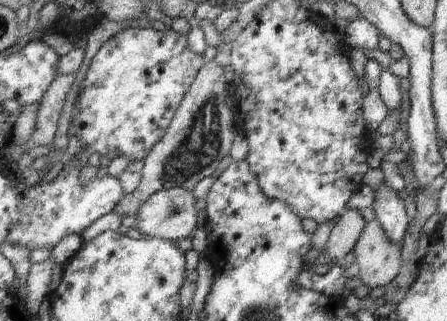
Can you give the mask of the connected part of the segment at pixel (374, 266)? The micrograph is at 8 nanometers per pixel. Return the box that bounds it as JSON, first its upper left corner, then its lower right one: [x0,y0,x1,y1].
[353,219,401,290]

